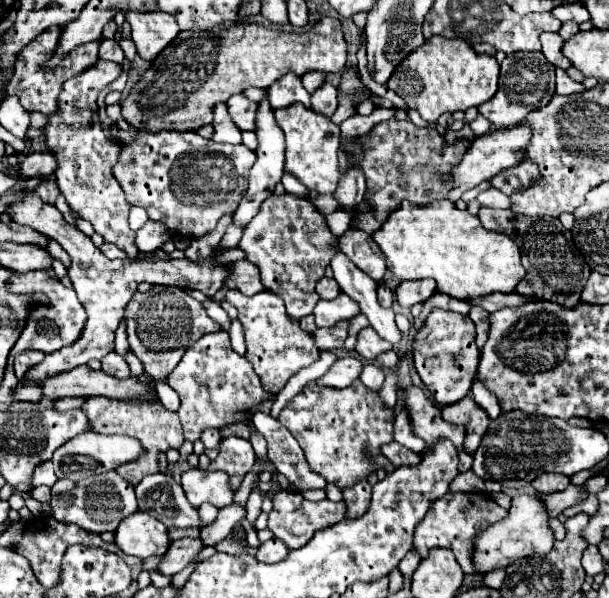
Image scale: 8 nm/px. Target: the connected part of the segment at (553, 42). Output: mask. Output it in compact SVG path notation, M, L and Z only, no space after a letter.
M546 33L542 35L542 53L546 55L546 59L550 63L554 63L556 67L562 67L562 69L570 69L572 63L562 55L562 45L564 45L564 39L558 35L558 33Z

